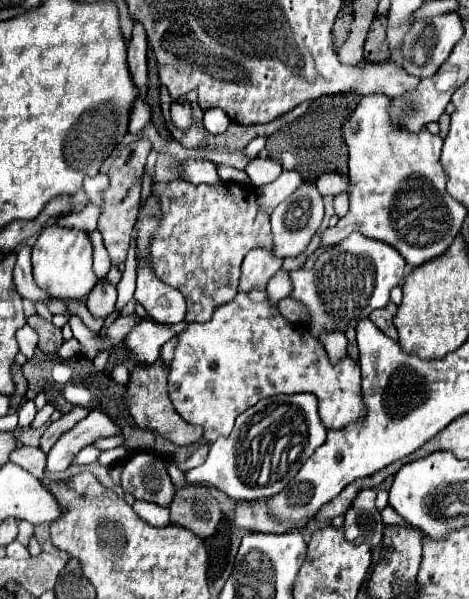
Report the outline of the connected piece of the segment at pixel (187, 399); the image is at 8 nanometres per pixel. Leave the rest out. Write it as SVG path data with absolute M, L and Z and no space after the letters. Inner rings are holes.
M251 289L249 293L239 291L233 301L229 301L229 303L221 305L219 309L215 309L211 321L207 321L207 323L191 323L191 325L187 325L185 331L181 331L181 333L177 335L175 357L173 357L171 367L169 367L169 397L171 397L171 403L173 403L175 411L177 411L187 423L191 423L191 425L201 425L201 427L203 427L203 431L205 431L205 435L203 435L205 441L203 441L203 443L211 445L217 437L227 437L227 435L231 433L231 429L233 429L233 423L235 423L237 415L241 415L245 409L253 407L259 399L271 397L271 395L279 395L279 393L311 393L311 395L315 395L315 397L317 397L317 403L319 403L319 415L321 415L321 421L323 421L325 429L343 429L343 427L347 427L347 425L351 425L351 423L355 423L355 421L361 421L361 419L367 415L367 407L365 407L365 403L363 403L363 399L361 399L361 367L359 367L359 361L353 361L349 355L345 355L337 365L333 365L333 363L329 361L329 355L327 355L325 347L319 343L319 339L315 339L311 333L307 333L307 329L305 329L303 325L295 325L295 323L287 321L287 319L279 313L277 305L269 301L265 289Z

